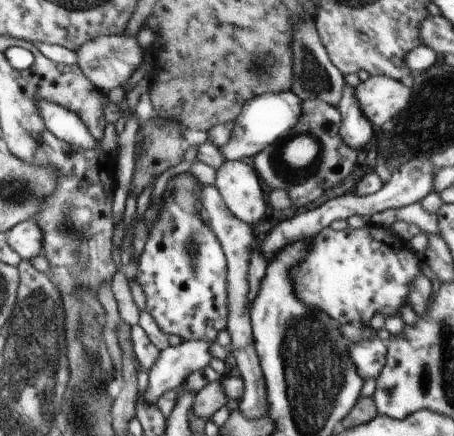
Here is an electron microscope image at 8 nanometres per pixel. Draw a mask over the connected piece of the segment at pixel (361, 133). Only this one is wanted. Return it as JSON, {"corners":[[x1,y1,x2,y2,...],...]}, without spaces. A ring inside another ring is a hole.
{"corners":[[344,85,341,98,335,106,340,114,338,136,345,146,361,151,361,148,375,135,376,130,359,110,353,96,353,89]]}

